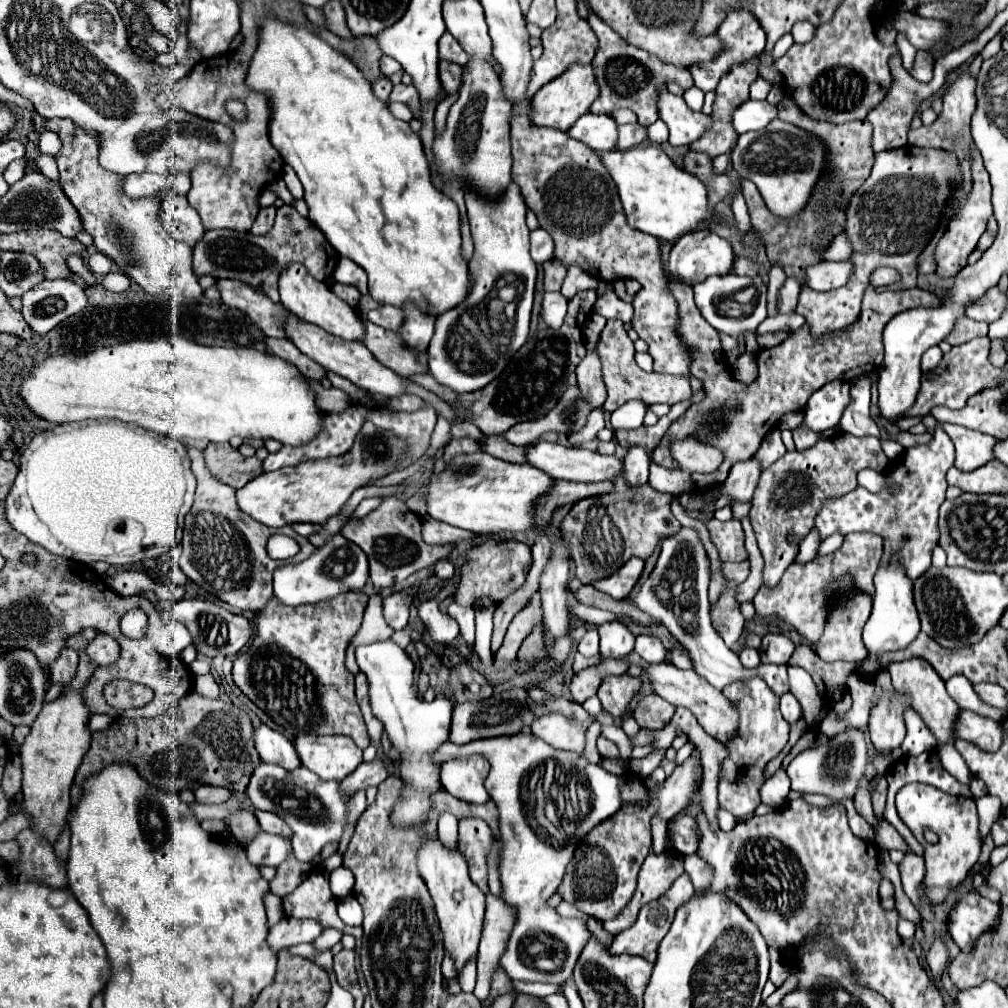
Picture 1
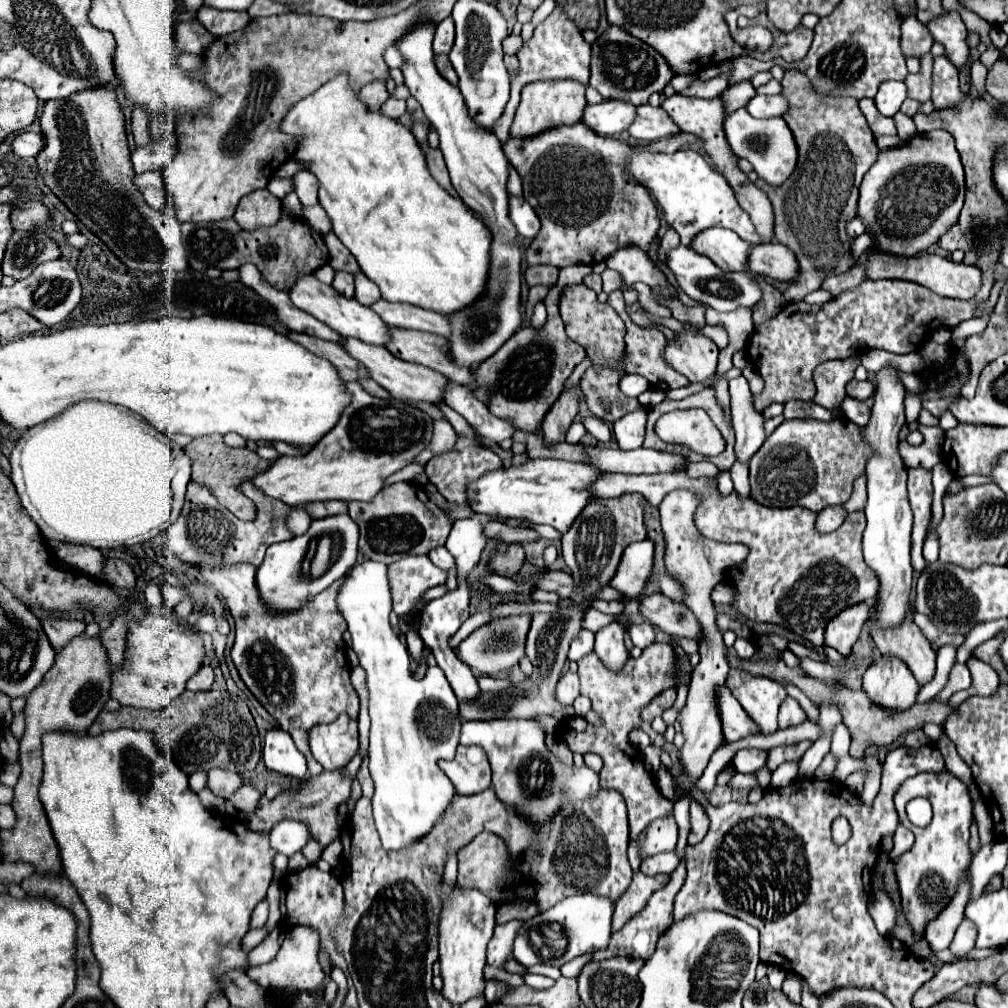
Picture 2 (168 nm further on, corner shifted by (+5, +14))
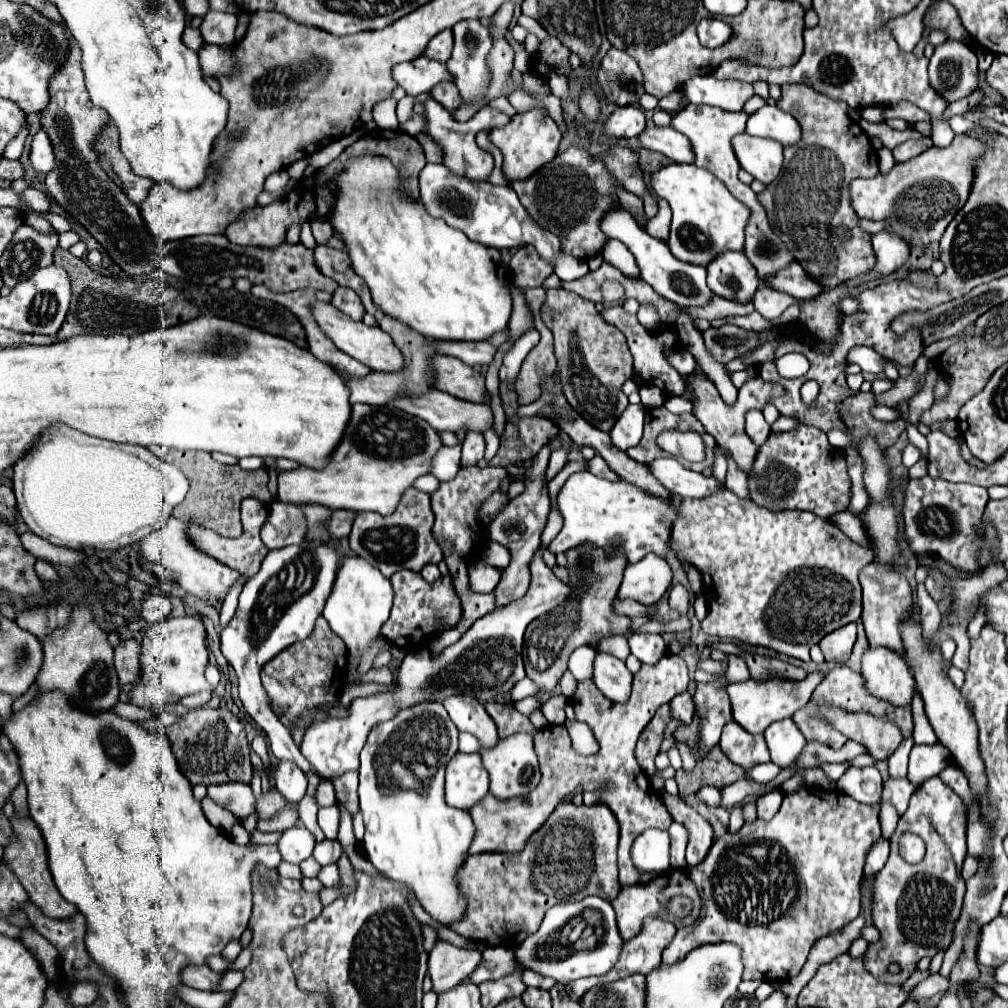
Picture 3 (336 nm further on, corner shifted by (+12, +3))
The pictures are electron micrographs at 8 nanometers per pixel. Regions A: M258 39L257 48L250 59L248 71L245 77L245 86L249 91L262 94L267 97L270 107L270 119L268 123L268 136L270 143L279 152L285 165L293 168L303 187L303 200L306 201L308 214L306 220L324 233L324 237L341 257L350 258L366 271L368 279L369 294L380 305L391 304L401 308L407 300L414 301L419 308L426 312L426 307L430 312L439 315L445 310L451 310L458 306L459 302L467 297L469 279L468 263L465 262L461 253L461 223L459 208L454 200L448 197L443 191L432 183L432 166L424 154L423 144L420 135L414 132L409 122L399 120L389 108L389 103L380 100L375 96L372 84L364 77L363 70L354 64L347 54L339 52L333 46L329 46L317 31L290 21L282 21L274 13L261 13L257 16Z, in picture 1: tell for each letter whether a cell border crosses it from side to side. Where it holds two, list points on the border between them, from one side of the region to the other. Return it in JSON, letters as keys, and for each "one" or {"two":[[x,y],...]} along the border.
{"A":"one"}

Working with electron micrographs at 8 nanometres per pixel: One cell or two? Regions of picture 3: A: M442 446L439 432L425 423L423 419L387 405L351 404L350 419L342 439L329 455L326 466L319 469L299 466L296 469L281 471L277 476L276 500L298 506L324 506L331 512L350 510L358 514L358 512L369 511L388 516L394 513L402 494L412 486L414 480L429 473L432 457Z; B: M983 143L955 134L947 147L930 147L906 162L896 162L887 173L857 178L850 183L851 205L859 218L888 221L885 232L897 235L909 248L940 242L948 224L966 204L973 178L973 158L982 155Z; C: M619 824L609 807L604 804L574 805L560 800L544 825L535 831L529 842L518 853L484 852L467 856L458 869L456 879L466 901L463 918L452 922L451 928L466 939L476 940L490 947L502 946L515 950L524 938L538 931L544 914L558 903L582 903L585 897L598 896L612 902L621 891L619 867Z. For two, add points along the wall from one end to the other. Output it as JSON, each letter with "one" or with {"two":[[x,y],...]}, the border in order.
{"A":"one","B":"one","C":"one"}

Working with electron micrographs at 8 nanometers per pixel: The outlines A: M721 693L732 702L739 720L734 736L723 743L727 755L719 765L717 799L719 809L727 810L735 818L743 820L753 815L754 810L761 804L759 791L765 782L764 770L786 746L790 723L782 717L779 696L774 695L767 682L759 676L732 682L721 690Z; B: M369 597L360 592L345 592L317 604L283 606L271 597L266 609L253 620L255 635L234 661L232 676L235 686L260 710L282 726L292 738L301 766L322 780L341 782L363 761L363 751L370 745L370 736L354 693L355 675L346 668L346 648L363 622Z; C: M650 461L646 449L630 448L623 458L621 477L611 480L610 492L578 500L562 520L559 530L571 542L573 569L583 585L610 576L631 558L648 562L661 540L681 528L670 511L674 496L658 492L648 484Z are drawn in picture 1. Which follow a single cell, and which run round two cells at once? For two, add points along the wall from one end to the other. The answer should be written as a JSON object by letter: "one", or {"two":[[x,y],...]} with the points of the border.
{"A":"one","B":{"two":[[292,738],[304,733],[319,736],[344,734],[348,735],[363,750]]},"C":{"two":[[620,477],[631,486],[647,483]]}}

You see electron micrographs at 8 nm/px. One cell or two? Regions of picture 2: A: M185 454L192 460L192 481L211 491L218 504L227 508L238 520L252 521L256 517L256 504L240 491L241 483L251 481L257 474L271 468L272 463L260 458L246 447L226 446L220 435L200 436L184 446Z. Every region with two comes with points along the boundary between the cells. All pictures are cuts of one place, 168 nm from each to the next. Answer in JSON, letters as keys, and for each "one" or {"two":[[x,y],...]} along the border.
{"A":"one"}

